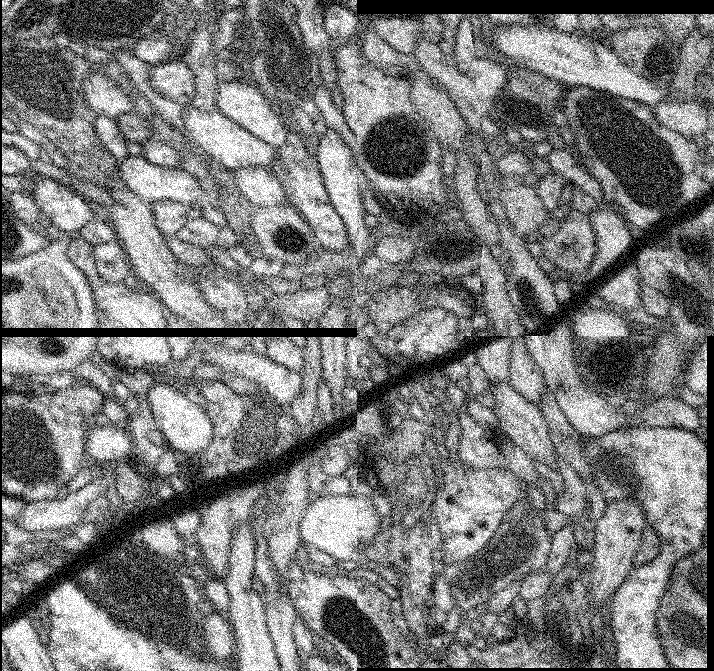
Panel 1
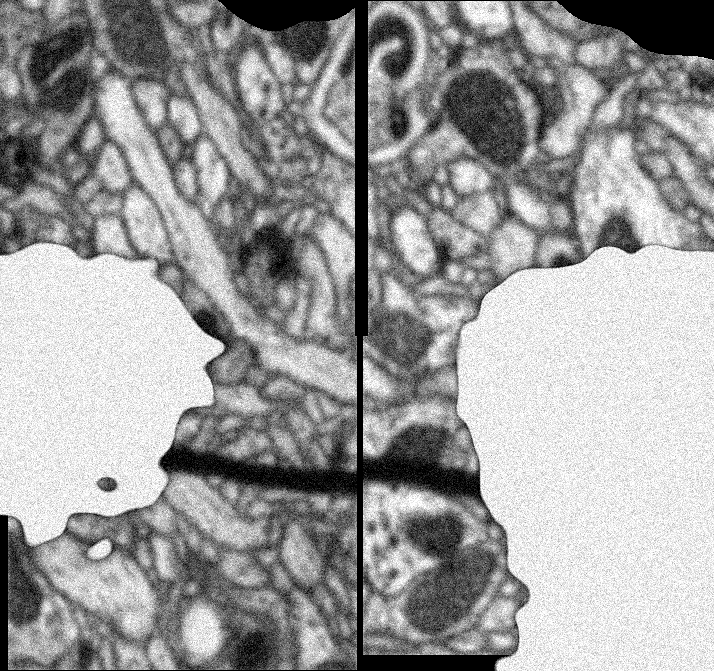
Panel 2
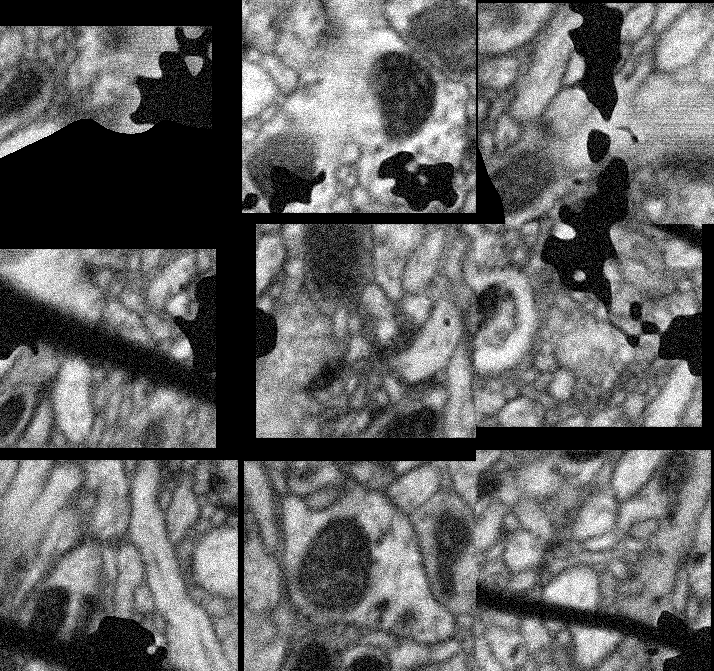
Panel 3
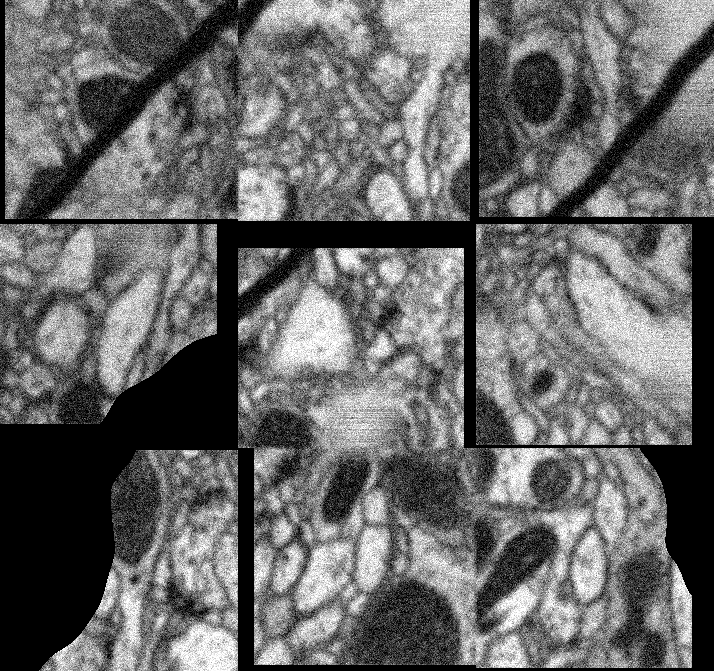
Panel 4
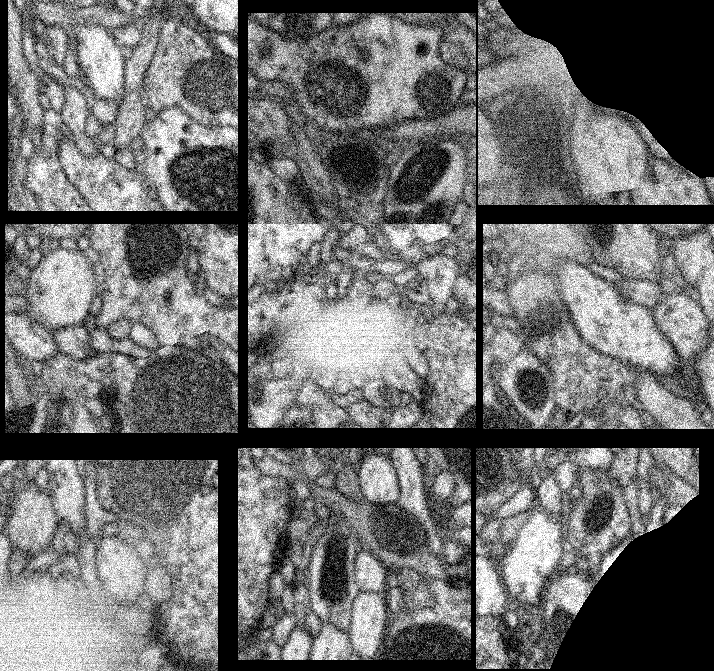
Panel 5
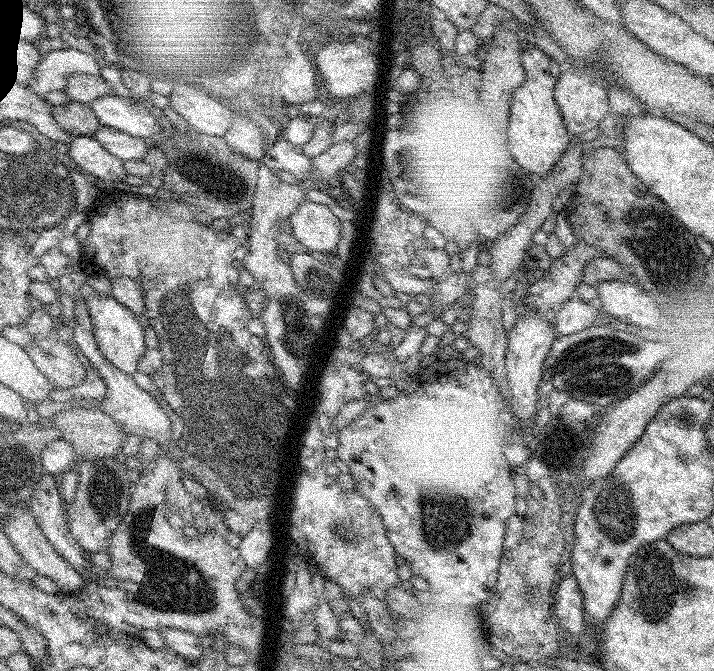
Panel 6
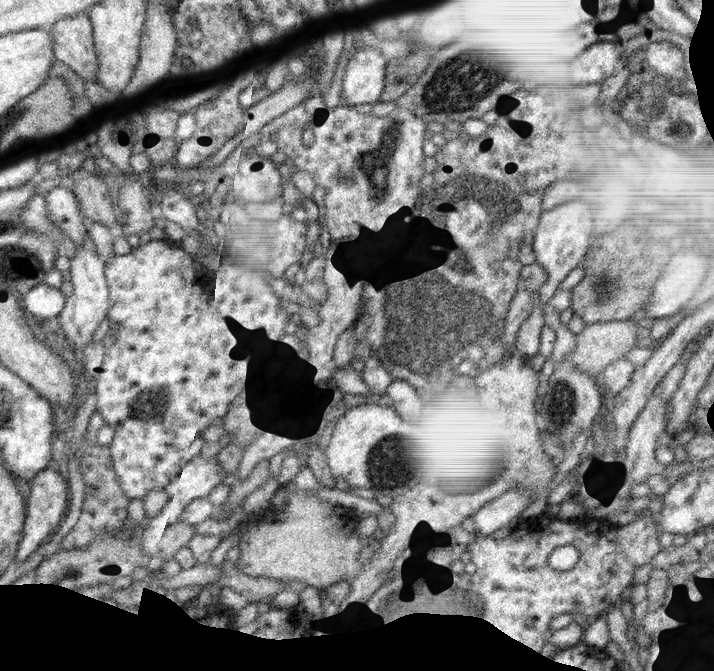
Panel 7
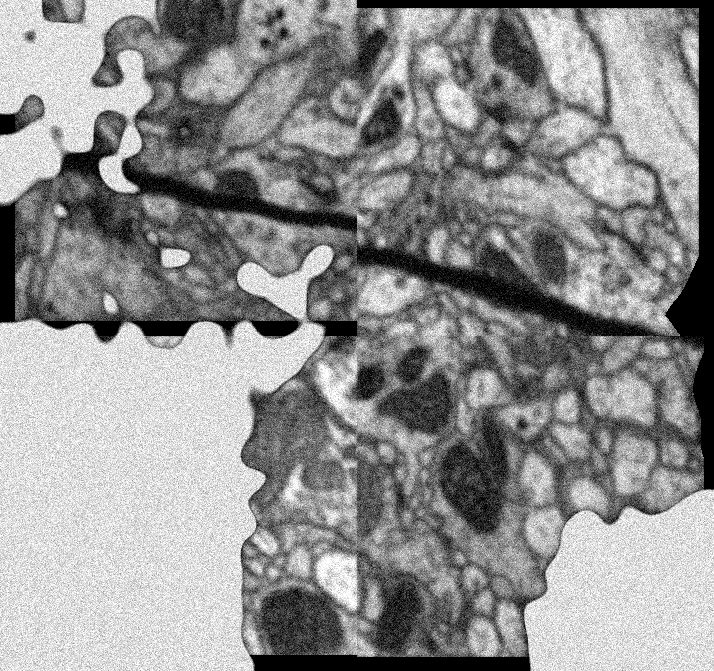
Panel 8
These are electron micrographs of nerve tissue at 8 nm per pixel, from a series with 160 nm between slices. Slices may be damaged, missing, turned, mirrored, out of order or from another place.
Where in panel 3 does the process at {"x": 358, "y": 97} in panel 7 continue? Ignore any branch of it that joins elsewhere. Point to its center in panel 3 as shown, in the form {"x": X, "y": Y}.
{"x": 72, "y": 408}

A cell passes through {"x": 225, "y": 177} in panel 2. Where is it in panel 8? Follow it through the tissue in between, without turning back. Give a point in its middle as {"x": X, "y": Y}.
{"x": 482, "y": 639}

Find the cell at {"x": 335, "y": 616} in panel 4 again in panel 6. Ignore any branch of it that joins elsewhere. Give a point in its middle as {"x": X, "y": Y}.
{"x": 85, "y": 89}

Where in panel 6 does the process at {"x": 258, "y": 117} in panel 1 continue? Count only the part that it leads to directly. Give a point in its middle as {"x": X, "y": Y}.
{"x": 204, "y": 113}

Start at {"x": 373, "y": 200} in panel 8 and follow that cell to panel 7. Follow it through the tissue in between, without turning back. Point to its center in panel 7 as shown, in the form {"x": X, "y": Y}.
{"x": 93, "y": 196}

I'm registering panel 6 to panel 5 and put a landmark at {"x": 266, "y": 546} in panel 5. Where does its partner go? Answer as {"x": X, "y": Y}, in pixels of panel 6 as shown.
{"x": 213, "y": 240}

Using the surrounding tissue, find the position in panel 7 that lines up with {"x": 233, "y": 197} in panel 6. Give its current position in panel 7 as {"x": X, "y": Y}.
{"x": 444, "y": 97}

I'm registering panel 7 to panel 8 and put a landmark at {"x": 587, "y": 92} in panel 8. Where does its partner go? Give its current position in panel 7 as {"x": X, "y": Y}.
{"x": 48, "y": 48}

